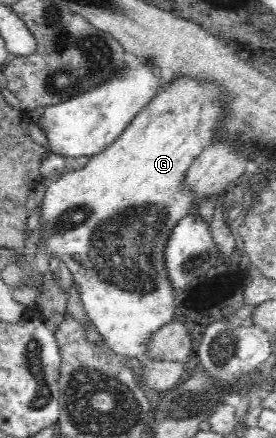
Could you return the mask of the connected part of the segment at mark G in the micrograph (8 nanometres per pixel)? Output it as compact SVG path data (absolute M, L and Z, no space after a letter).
M193 76L175 78L169 83L167 88L163 88L153 97L153 100L125 128L123 134L117 138L117 141L107 147L104 152L93 156L81 170L73 172L64 171L58 179L47 183L47 191L41 204L40 224L43 225L43 228L40 228L40 242L42 242L42 247L50 257L50 260L63 261L70 268L74 282L77 284L79 299L81 299L83 307L85 307L87 316L99 331L104 344L112 349L115 354L137 358L141 362L147 360L148 344L146 344L146 340L156 330L159 330L159 328L173 320L173 312L176 308L174 305L176 294L173 291L173 285L171 285L168 279L164 250L166 242L169 240L169 236L171 236L171 230L174 230L175 226L191 213L193 203L199 201L199 197L183 185L183 180L185 180L185 174L187 174L189 166L195 162L195 158L199 157L199 154L203 152L205 147L213 144L212 138L218 133L218 128L224 119L225 111L222 90L218 88L218 84L206 82L206 80L197 80Z

